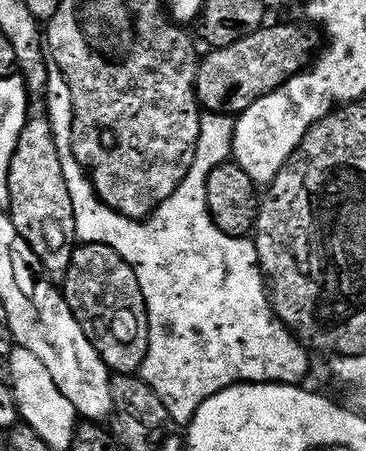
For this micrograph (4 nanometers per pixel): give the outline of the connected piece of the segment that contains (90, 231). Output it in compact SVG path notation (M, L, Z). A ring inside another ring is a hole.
M205 114L201 117L201 133L195 162L187 178L144 220L132 220L119 214L101 201L87 171L75 158L60 160L64 180L71 194L76 220L76 236L81 244L101 243L117 251L134 268L142 287L146 310L149 312L149 353L139 376L167 406L174 425L187 426L207 398L236 384L296 384L309 372L311 352L277 315L267 277L261 270L261 258L256 243L243 236L232 236L219 228L209 205L209 175L220 164L230 163L233 139L237 126L236 115Z

